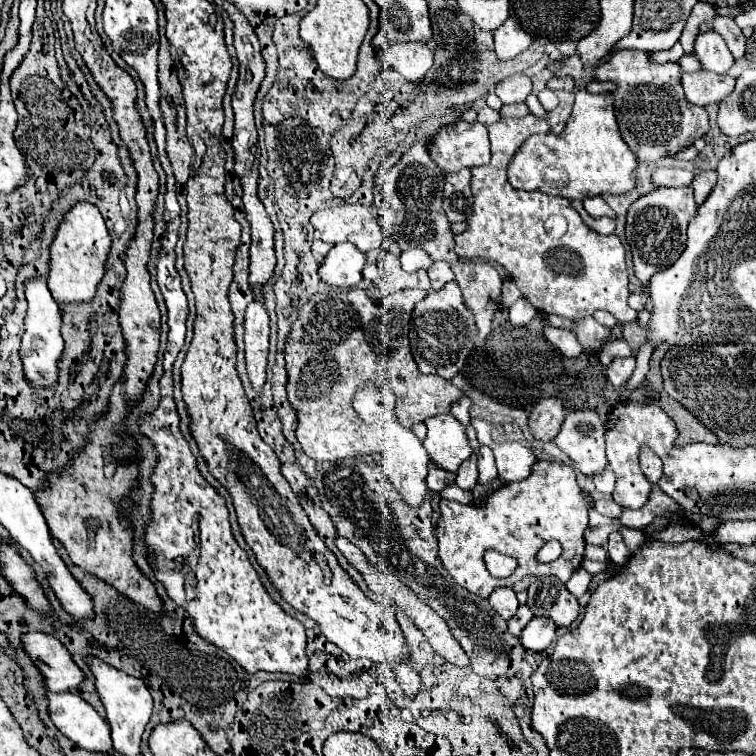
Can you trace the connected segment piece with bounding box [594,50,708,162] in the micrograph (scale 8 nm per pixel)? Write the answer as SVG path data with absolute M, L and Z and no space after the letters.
M620 50L612 54L608 62L598 66L594 74L598 80L614 80L618 84L618 90L614 92L618 126L624 142L638 160L652 162L662 156L672 156L708 132L706 110L686 102L684 90L678 82L678 74L682 74L682 70L676 62L654 64L650 62L648 52Z

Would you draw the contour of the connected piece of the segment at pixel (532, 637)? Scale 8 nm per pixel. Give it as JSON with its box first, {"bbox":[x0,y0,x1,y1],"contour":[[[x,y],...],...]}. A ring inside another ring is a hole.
{"bbox":[520,618,556,652],"contour":[[[532,618],[526,628],[522,630],[520,634],[520,642],[526,650],[532,650],[532,652],[544,652],[550,642],[554,640],[554,632],[556,632],[556,626],[554,622],[550,622],[550,618]]]}

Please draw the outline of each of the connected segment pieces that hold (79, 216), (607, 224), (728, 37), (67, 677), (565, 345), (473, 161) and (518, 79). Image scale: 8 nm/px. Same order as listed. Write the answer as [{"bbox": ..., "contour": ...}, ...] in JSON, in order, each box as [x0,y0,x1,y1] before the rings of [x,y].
[{"bbox":[48,200,110,306],"contour":[[[80,200],[76,202],[60,220],[54,240],[50,244],[50,274],[48,274],[48,286],[54,294],[54,300],[64,306],[70,302],[90,302],[98,290],[98,282],[104,274],[104,262],[108,258],[110,248],[110,236],[104,224],[104,218],[100,210]]]},{"bbox":[572,200,614,234],"contour":[[[578,200],[578,202],[572,202],[572,208],[582,216],[582,220],[584,220],[584,224],[590,228],[590,230],[594,230],[596,234],[612,234],[614,232],[614,218],[610,218],[610,216],[602,216],[602,218],[592,218],[586,210],[584,210],[584,206],[582,206],[582,202]]]},{"bbox":[714,16,746,60],"contour":[[[716,16],[714,20],[714,30],[724,38],[724,42],[728,44],[734,60],[742,58],[746,52],[746,42],[744,42],[744,34],[738,28],[738,24],[734,22],[734,18],[726,18],[726,16]]]},{"bbox":[20,632,82,692],"contour":[[[28,632],[22,634],[20,642],[28,658],[44,676],[44,686],[48,692],[68,692],[82,682],[82,670],[74,664],[64,644],[58,642],[54,636],[42,632]]]},{"bbox":[544,326,582,358],"contour":[[[546,326],[544,328],[544,336],[546,340],[558,348],[566,358],[578,358],[582,354],[582,346],[578,344],[578,338],[572,330],[564,330],[564,328],[552,328]]]},{"bbox":[428,120,490,172],"contour":[[[456,120],[450,126],[442,126],[438,134],[430,140],[428,152],[432,160],[440,166],[444,172],[458,172],[462,168],[476,168],[490,162],[490,144],[488,144],[488,128],[480,122],[464,122]]]},{"bbox":[496,74,532,104],"contour":[[[512,74],[504,78],[500,84],[496,84],[496,94],[502,100],[502,104],[524,102],[530,92],[532,92],[532,82],[524,74]]]}]

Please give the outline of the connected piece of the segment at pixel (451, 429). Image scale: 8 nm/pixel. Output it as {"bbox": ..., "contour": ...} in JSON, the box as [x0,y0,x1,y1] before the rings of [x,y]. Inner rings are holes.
{"bbox":[422,414,470,472],"contour":[[[450,414],[434,416],[426,422],[428,434],[422,442],[430,462],[434,462],[442,470],[456,472],[458,466],[470,458],[470,444],[464,432],[464,426]]]}

